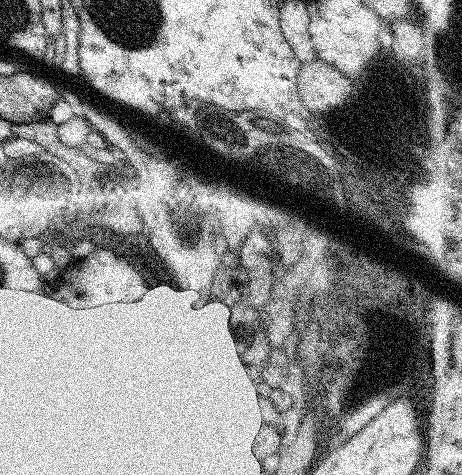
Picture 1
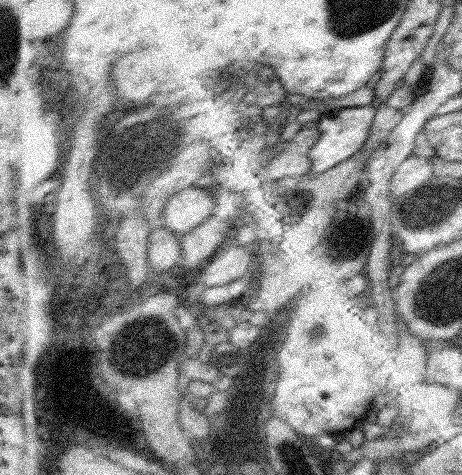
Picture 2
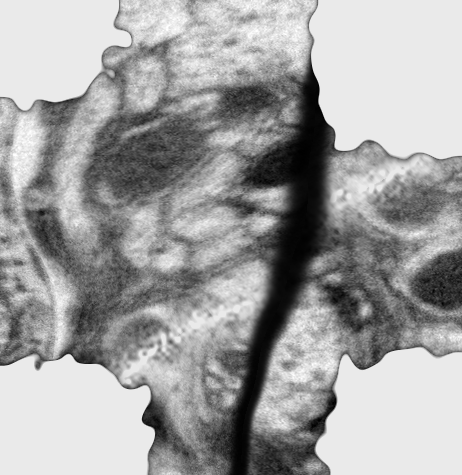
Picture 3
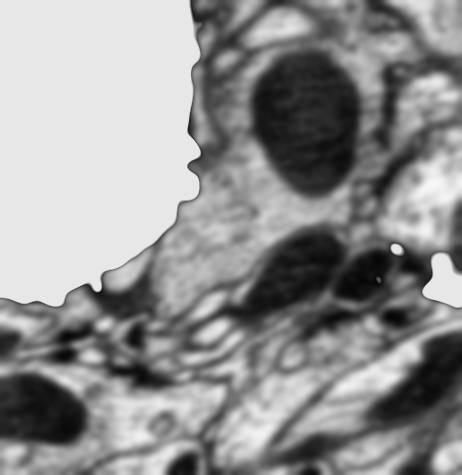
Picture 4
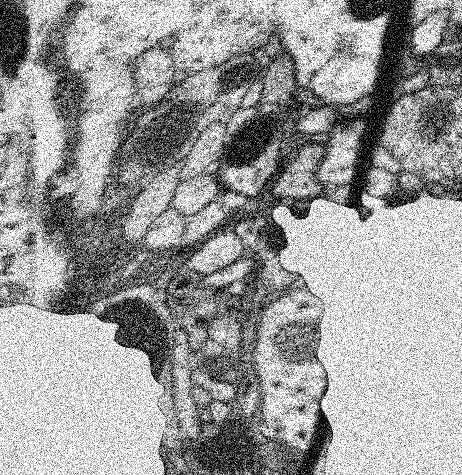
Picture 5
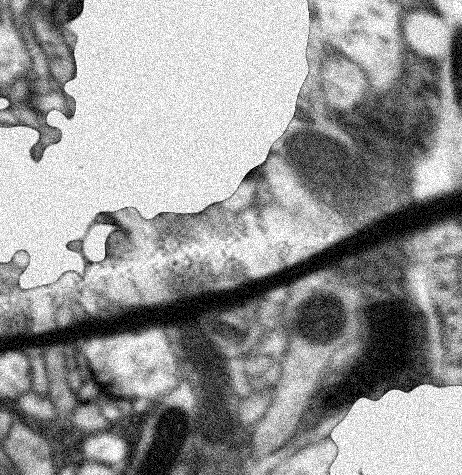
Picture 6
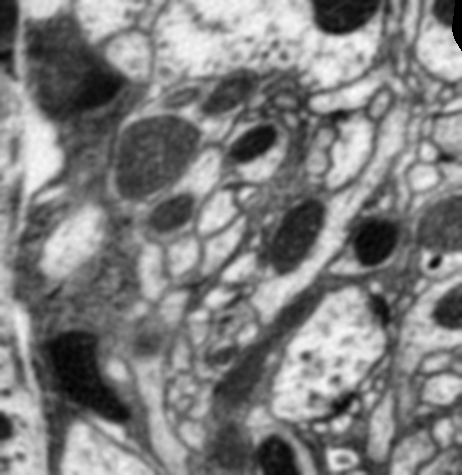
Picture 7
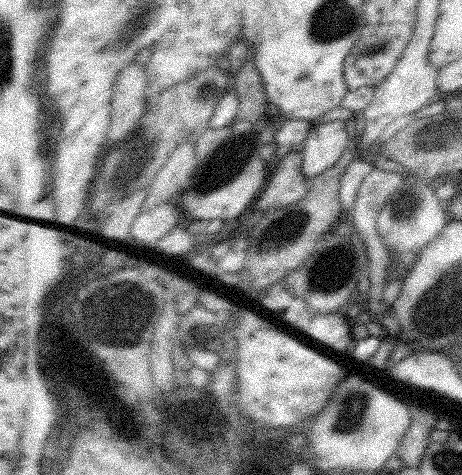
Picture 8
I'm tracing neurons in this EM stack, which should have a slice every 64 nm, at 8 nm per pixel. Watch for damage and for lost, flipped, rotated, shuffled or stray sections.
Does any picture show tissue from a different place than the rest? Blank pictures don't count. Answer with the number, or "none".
4

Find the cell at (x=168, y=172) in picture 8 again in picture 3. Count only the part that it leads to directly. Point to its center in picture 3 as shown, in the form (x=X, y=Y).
(x=214, y=179)

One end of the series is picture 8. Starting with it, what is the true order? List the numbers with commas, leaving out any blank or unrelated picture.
8, 5, 3, 2, 6, 7, 1

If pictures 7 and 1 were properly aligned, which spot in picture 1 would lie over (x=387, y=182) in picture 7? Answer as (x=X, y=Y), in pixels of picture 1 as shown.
(x=110, y=141)

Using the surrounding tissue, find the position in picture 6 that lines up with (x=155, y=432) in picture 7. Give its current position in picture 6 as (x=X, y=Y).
(x=282, y=417)

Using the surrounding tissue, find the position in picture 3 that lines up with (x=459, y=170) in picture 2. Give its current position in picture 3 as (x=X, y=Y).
(x=443, y=173)

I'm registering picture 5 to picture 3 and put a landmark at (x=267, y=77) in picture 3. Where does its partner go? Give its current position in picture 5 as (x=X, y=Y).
(x=266, y=50)

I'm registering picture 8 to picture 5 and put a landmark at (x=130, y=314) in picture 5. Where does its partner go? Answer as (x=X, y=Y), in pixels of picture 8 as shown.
(x=123, y=293)

